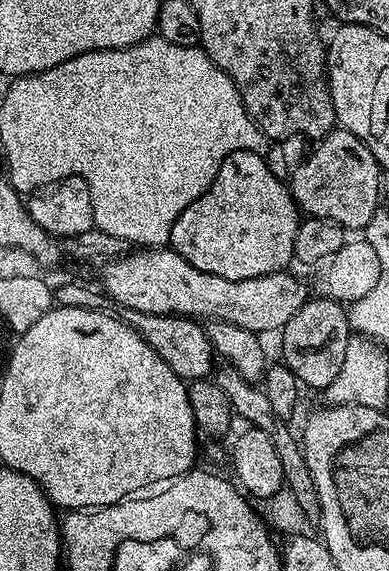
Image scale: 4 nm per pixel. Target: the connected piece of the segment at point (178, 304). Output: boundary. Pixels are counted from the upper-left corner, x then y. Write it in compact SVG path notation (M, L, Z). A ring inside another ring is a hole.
M141 247L129 251L124 256L106 260L101 273L101 281L105 289L118 301L121 309L134 309L140 313L171 313L188 315L194 319L212 319L223 323L235 323L235 327L243 327L258 335L276 334L299 311L299 307L309 299L306 287L289 271L268 273L255 279L223 279L223 275L211 275L207 271L199 271L199 267L191 267L183 255L179 255L172 247Z

